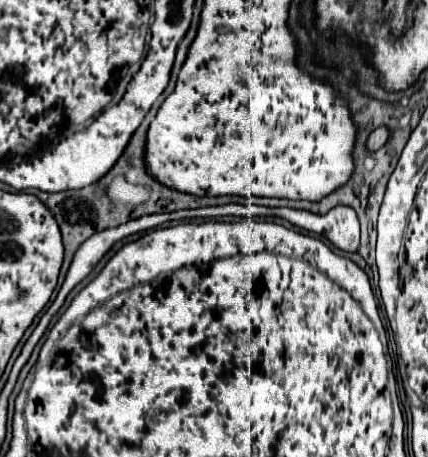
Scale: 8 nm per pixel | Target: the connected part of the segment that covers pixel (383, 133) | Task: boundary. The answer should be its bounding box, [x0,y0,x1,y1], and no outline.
[368,127,390,153]

